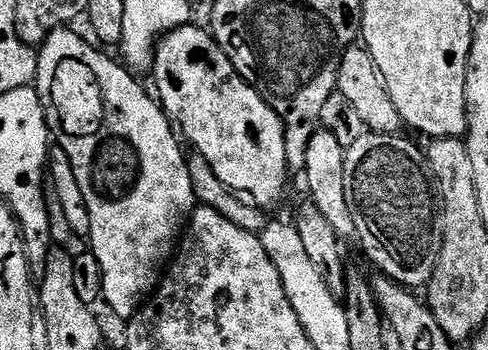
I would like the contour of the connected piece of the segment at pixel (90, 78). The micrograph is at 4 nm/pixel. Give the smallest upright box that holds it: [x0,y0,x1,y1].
[34,28,198,320]

